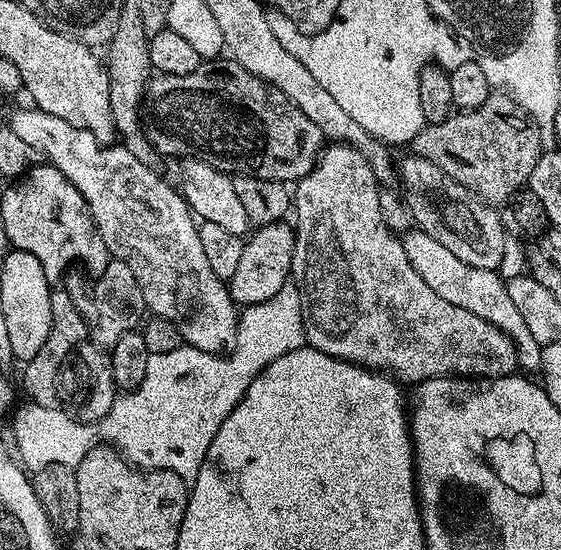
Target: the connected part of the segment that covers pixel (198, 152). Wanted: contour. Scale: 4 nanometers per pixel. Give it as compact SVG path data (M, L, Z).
M227 63L223 69L209 69L209 67L203 67L188 75L151 76L150 84L146 91L146 100L144 102L144 124L146 134L152 143L152 147L163 158L174 157L179 153L179 158L206 161L212 167L216 167L225 173L231 175L245 174L245 176L255 177L256 179L297 183L314 170L315 165L318 164L318 158L321 157L324 152L324 138L320 127L316 127L316 123L312 123L312 119L308 119L308 115L304 115L304 111L300 111L300 107L296 107L296 103L292 103L292 99L288 99L288 95L284 95L284 91L272 87L264 79L252 75L244 67L233 63Z

